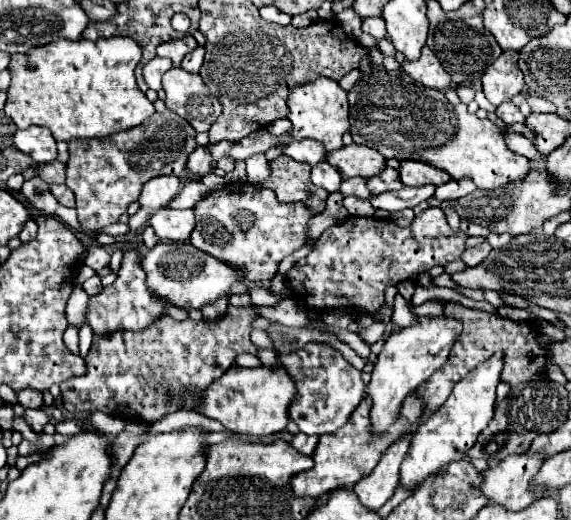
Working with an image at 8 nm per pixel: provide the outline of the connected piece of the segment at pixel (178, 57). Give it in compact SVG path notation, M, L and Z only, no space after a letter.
M185 34L183 38L177 38L177 40L171 40L171 42L165 42L163 46L159 46L157 56L167 56L167 58L171 58L173 66L181 66L181 60L185 58L185 54L189 54L197 46L195 38L191 34Z

